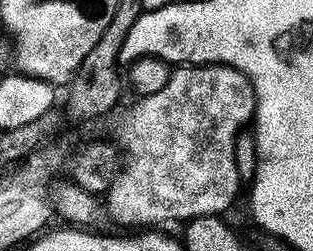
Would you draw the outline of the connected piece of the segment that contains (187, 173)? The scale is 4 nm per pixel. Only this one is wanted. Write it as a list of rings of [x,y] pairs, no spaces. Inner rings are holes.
[[[198,64],[196,66],[177,66],[170,71],[167,86],[156,94],[140,97],[136,101],[133,113],[125,120],[121,128],[120,147],[123,149],[123,167],[121,173],[115,178],[115,182],[104,193],[103,203],[108,209],[108,215],[121,224],[141,224],[137,226],[165,226],[168,220],[181,220],[188,222],[197,216],[216,216],[225,214],[225,211],[233,204],[237,196],[237,187],[241,184],[241,172],[237,169],[237,135],[245,123],[254,119],[257,111],[257,96],[253,92],[253,84],[238,68],[232,68],[230,64]]]

